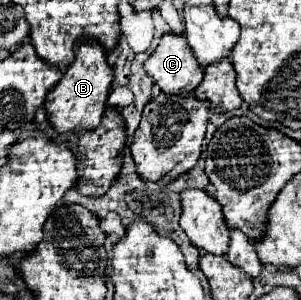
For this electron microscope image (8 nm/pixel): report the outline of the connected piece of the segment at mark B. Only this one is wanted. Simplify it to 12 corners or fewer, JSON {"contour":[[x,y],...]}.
{"contour":[[97,42],[47,94],[57,134],[95,130],[105,112],[113,68]]}

